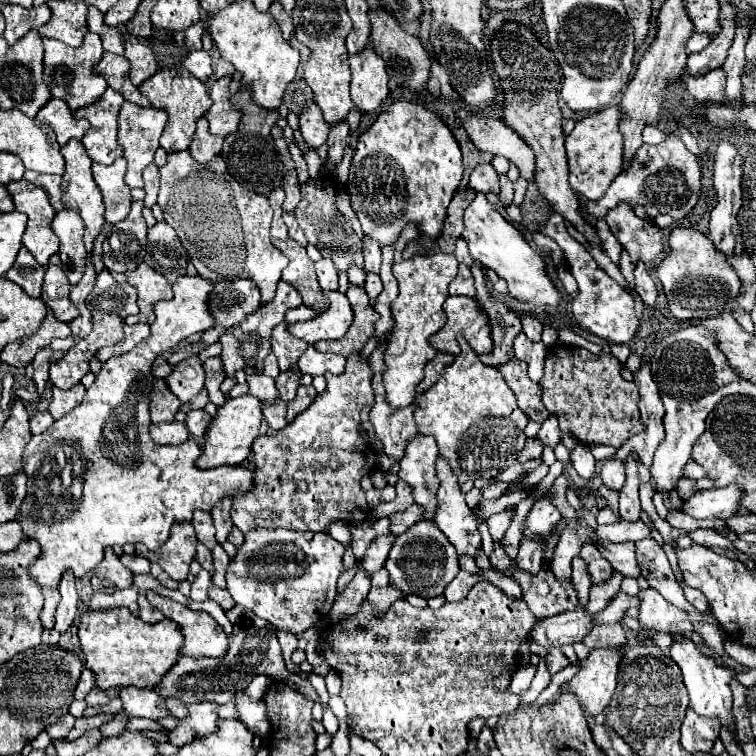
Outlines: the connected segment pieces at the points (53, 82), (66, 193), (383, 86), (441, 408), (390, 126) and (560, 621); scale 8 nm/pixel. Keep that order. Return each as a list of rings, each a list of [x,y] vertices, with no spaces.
[[[87,33],[85,43],[79,49],[73,49],[61,41],[47,39],[47,37],[43,39],[43,47],[45,47],[43,81],[47,83],[53,97],[63,99],[71,107],[71,111],[75,111],[79,107],[87,107],[87,105],[95,103],[103,95],[103,91],[107,89],[107,81],[93,73],[93,67],[101,61],[101,55],[103,55],[99,35]]]
[[[71,139],[65,147],[61,147],[61,153],[65,157],[65,173],[63,173],[63,183],[61,183],[61,193],[63,193],[61,201],[63,201],[63,205],[67,209],[73,209],[73,211],[77,211],[81,215],[81,219],[85,223],[83,241],[85,241],[87,251],[91,251],[95,237],[99,235],[99,231],[105,225],[105,219],[103,219],[105,207],[103,207],[103,201],[101,201],[101,191],[99,191],[97,183],[91,177],[91,163],[93,161],[91,161],[91,157],[87,157],[85,147],[83,147],[83,143],[79,139]]]
[[[367,45],[363,51],[351,55],[349,53],[349,65],[351,65],[351,99],[363,113],[373,113],[381,107],[381,103],[387,99],[387,71],[383,59],[375,53],[371,45]]]
[[[465,339],[459,345],[461,355],[427,393],[419,395],[415,421],[419,433],[435,437],[439,453],[447,459],[459,483],[465,483],[477,477],[497,477],[517,463],[517,455],[527,441],[525,427],[529,417],[517,407],[517,399],[499,369],[483,365]]]
[[[395,99],[383,113],[377,115],[375,123],[359,137],[349,171],[347,191],[351,193],[351,205],[359,215],[363,233],[375,237],[381,247],[395,243],[399,231],[409,221],[419,223],[419,231],[425,237],[419,243],[429,247],[431,245],[429,239],[441,233],[445,211],[459,187],[461,175],[463,175],[461,149],[451,129],[431,109],[425,109],[423,105],[413,103],[409,99]]]
[[[577,603],[575,609],[563,611],[555,617],[547,617],[543,623],[535,625],[533,639],[543,647],[561,647],[565,643],[581,641],[593,625],[595,617],[587,613],[587,605]]]

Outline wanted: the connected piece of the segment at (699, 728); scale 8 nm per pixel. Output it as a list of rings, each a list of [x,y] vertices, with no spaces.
[[[691,707],[687,709],[687,717],[681,725],[681,745],[685,751],[711,751],[713,741],[719,737],[719,719],[699,717]]]

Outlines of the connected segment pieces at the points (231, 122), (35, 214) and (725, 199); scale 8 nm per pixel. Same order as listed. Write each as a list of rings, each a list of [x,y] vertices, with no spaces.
[[[221,77],[213,83],[211,87],[211,111],[207,111],[207,119],[209,119],[209,129],[215,135],[227,137],[229,133],[233,133],[239,127],[239,119],[241,119],[241,111],[231,103],[231,91],[229,91],[229,83],[231,77]]]
[[[27,179],[7,183],[7,191],[13,197],[15,209],[29,217],[23,235],[23,245],[37,259],[37,263],[45,267],[49,257],[59,251],[59,239],[51,231],[51,219],[55,217],[55,211],[49,205],[47,193],[27,183]]]
[[[723,139],[717,147],[715,153],[715,173],[713,173],[713,185],[715,185],[715,193],[717,193],[717,205],[711,211],[711,223],[709,223],[709,237],[713,239],[713,243],[725,253],[725,255],[733,255],[733,245],[735,239],[739,235],[739,223],[737,223],[737,211],[741,209],[741,171],[743,165],[743,157],[741,157],[741,149],[737,145],[733,145],[731,141]]]

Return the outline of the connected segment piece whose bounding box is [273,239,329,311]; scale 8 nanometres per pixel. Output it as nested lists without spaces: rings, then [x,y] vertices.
[[[273,239],[273,243],[289,257],[289,265],[283,271],[283,279],[299,289],[305,305],[317,311],[325,311],[329,307],[329,301],[317,283],[313,261],[309,259],[305,247],[293,239]]]

